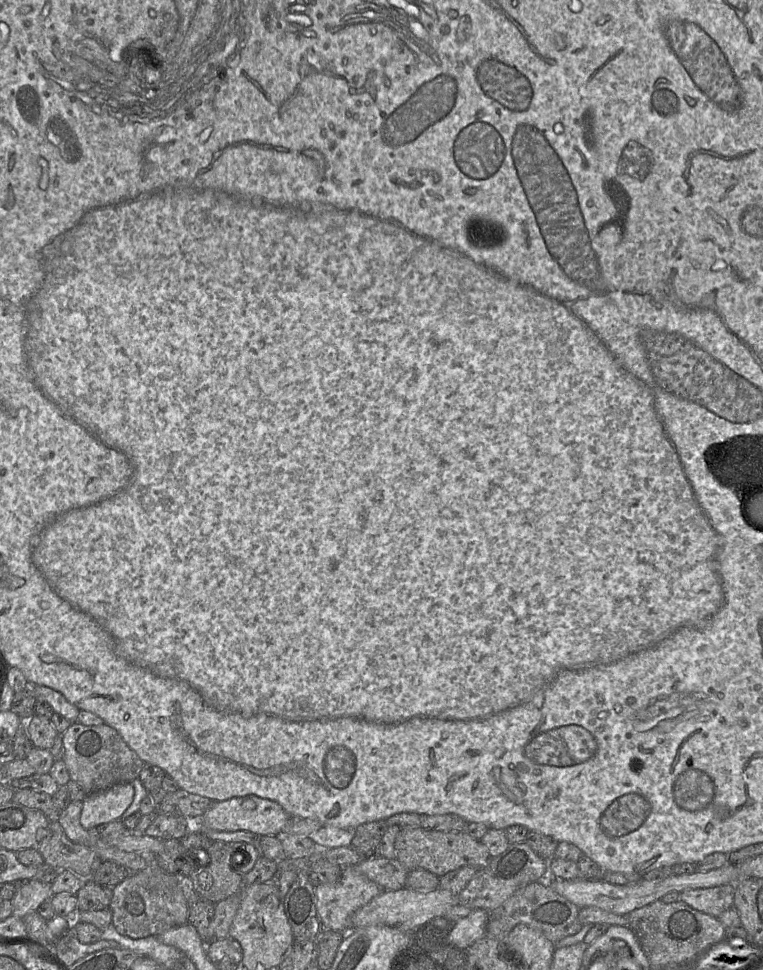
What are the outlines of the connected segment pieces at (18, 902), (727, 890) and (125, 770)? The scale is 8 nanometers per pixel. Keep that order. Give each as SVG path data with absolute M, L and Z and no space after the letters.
M37 880L27 881L11 900L13 916L23 918L29 913L37 911L42 902L52 897L51 884Z
M724 884L684 890L680 892L680 900L700 912L718 917L733 906L734 895L735 885Z
M72 722L62 734L64 746L63 761L70 779L78 783L88 793L110 789L121 783L132 783L139 778L144 762L124 741L122 736L111 726L103 723L87 726Z

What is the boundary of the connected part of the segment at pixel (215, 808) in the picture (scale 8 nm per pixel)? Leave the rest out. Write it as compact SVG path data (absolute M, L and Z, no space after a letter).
M254 795L233 797L225 801L214 801L202 815L200 822L204 828L217 831L248 831L257 836L277 835L283 831L290 815L276 801Z

